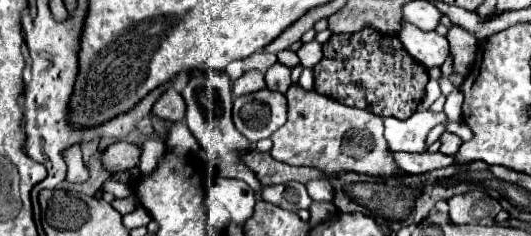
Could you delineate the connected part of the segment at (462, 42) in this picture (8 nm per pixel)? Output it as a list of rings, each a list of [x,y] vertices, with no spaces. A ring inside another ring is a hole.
[[[451,26],[449,28],[449,34],[447,34],[447,40],[449,40],[449,46],[451,46],[451,55],[441,66],[441,78],[439,78],[439,84],[441,84],[441,92],[445,96],[451,94],[453,90],[453,84],[449,80],[449,75],[452,72],[455,74],[469,74],[473,62],[475,62],[475,56],[477,56],[477,38],[473,38],[473,34],[469,34],[467,30],[459,28],[459,26]]]

